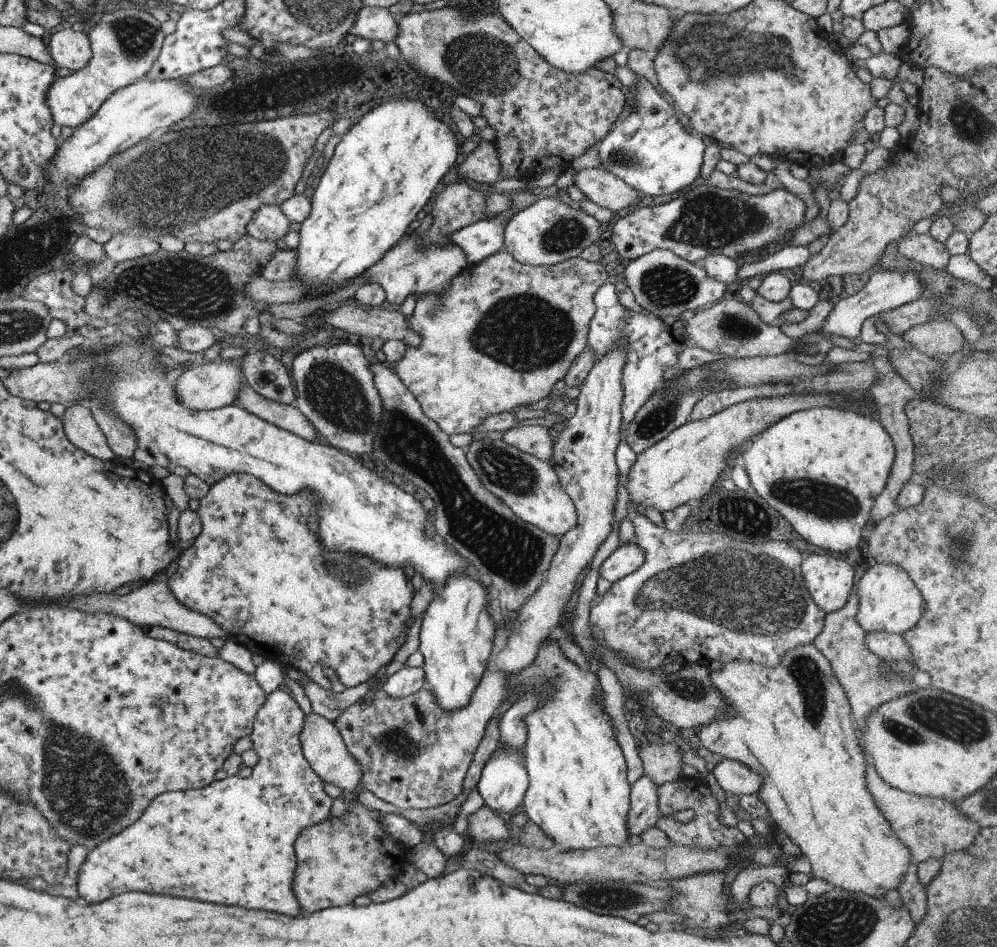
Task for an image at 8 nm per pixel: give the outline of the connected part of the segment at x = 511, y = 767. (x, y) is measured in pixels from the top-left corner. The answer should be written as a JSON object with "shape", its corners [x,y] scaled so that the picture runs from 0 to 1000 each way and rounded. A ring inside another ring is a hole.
{"shape":[[[499,781],[499,789],[492,795],[492,798],[484,806],[482,815],[477,828],[477,835],[483,843],[484,849],[488,850],[493,856],[498,860],[511,860],[515,857],[518,851],[524,849],[524,843],[530,831],[530,817],[526,810],[526,798],[524,790],[514,789],[513,787],[503,787]]]}

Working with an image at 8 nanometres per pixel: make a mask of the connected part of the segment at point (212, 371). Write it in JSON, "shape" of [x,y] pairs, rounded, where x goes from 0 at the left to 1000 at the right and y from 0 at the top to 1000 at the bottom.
{"shape":[[[218,377],[214,381],[207,381],[204,385],[194,386],[178,395],[174,399],[175,417],[186,430],[195,434],[221,432],[235,424],[236,417],[244,403],[240,390],[230,386],[228,379],[222,380]]]}

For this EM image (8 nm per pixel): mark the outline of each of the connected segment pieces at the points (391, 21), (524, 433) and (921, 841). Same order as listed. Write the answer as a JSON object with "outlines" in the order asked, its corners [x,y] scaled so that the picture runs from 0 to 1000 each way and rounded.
{"outlines":[[[[366,7],[361,10],[353,27],[352,40],[368,40],[395,44],[399,34],[399,18],[386,7]]],[[[540,449],[513,451],[505,456],[503,463],[511,471],[538,482],[545,488],[551,488],[553,484],[555,465],[551,461],[547,451]]],[[[870,803],[869,817],[870,834],[878,845],[878,851],[884,855],[886,864],[892,868],[894,876],[902,888],[906,889],[913,902],[916,914],[924,914],[932,907],[943,909],[951,901],[972,895],[984,874],[981,870],[969,865],[953,846],[918,841],[914,837],[892,830]]]]}

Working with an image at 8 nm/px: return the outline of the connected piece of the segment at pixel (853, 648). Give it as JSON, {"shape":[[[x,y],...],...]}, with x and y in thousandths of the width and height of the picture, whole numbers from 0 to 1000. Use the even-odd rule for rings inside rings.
{"shape":[[[854,626],[848,638],[839,645],[834,645],[826,650],[826,660],[823,667],[815,675],[814,681],[823,690],[834,704],[834,709],[840,717],[840,721],[846,728],[853,746],[855,761],[860,771],[865,770],[867,758],[874,754],[875,748],[882,746],[884,741],[898,737],[899,735],[913,732],[918,729],[914,718],[903,713],[892,713],[886,697],[886,710],[890,717],[884,714],[884,696],[871,686],[867,677],[867,667],[859,656],[861,643],[860,628]]]}

